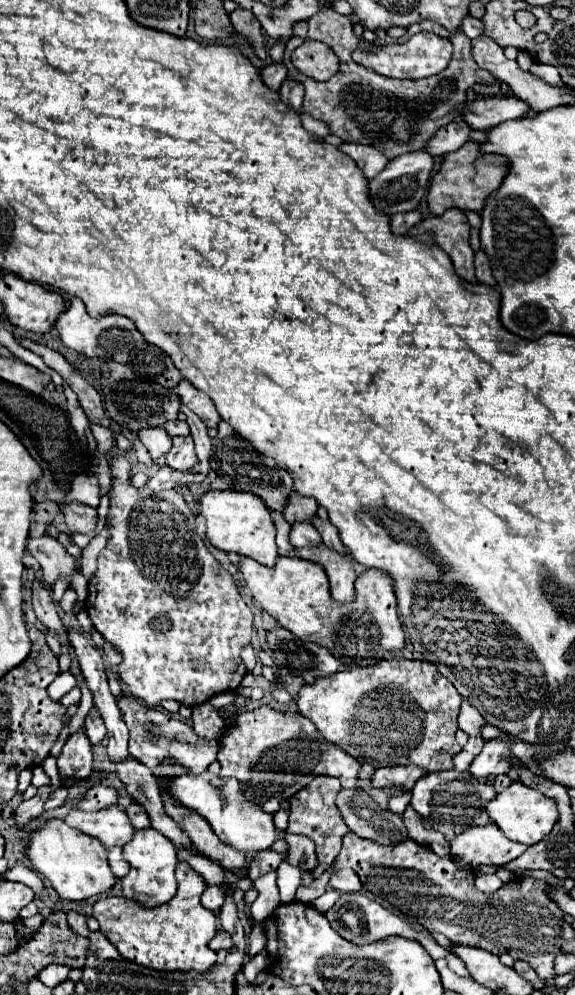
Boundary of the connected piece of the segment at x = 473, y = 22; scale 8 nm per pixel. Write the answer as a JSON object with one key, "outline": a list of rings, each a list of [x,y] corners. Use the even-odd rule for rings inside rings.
{"outline":[[[468,15],[468,17],[462,21],[462,31],[464,31],[470,39],[482,37],[482,35],[484,35],[484,23],[482,23],[482,19],[476,19],[476,17]]]}

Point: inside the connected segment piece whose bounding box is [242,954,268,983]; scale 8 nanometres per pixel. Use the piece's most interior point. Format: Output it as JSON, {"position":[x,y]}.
{"position":[259,962]}

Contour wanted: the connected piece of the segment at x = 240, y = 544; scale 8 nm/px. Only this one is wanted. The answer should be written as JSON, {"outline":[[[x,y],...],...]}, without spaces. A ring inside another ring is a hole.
{"outline":[[[208,491],[200,499],[200,511],[206,519],[206,535],[214,547],[252,557],[266,567],[274,565],[278,557],[274,543],[276,527],[272,521],[272,509],[268,509],[260,497],[246,491]]]}

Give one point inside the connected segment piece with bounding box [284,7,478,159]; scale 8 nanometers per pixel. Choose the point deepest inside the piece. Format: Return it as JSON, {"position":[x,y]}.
{"position":[397,117]}

